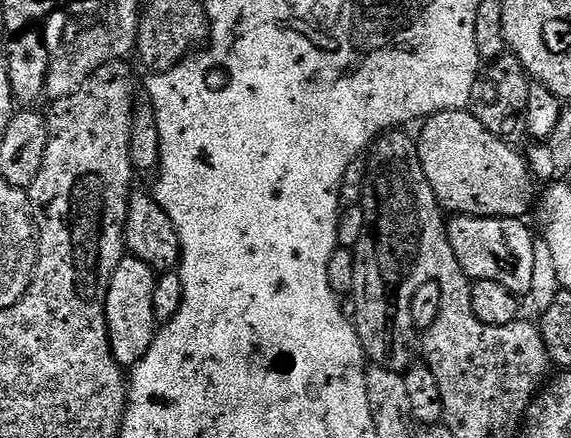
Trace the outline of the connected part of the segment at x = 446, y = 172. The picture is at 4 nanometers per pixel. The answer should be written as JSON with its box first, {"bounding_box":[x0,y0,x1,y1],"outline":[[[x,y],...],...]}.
{"bounding_box":[418,110,530,218],"outline":[[[457,110],[455,112],[435,112],[432,116],[427,117],[423,121],[424,129],[420,132],[420,140],[418,138],[418,161],[424,171],[429,185],[433,188],[433,194],[436,195],[436,200],[441,209],[445,213],[455,214],[458,216],[498,216],[501,218],[524,218],[527,217],[528,208],[524,203],[528,200],[528,180],[530,181],[529,167],[525,157],[520,156],[508,144],[503,144],[501,137],[492,132],[488,132],[486,126],[472,116],[471,111]]]}

